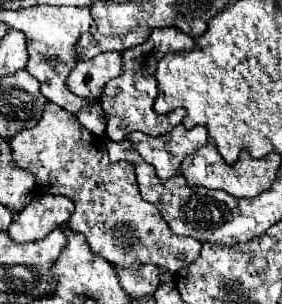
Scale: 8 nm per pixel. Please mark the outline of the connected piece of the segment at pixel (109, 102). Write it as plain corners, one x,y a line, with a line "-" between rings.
164,27
164,29
154,29
144,43
138,47
130,47
122,53
122,73
114,79
110,79
104,85
104,91
100,95
100,105
106,115
106,135
112,141
122,141
128,133
132,131
142,131
146,135
164,135
172,131
178,123
182,123
186,111
184,109
174,109
166,115
160,115
154,111
154,97
158,95
158,81
156,81
156,65
172,53
188,53
196,45
192,35
182,33
176,27

